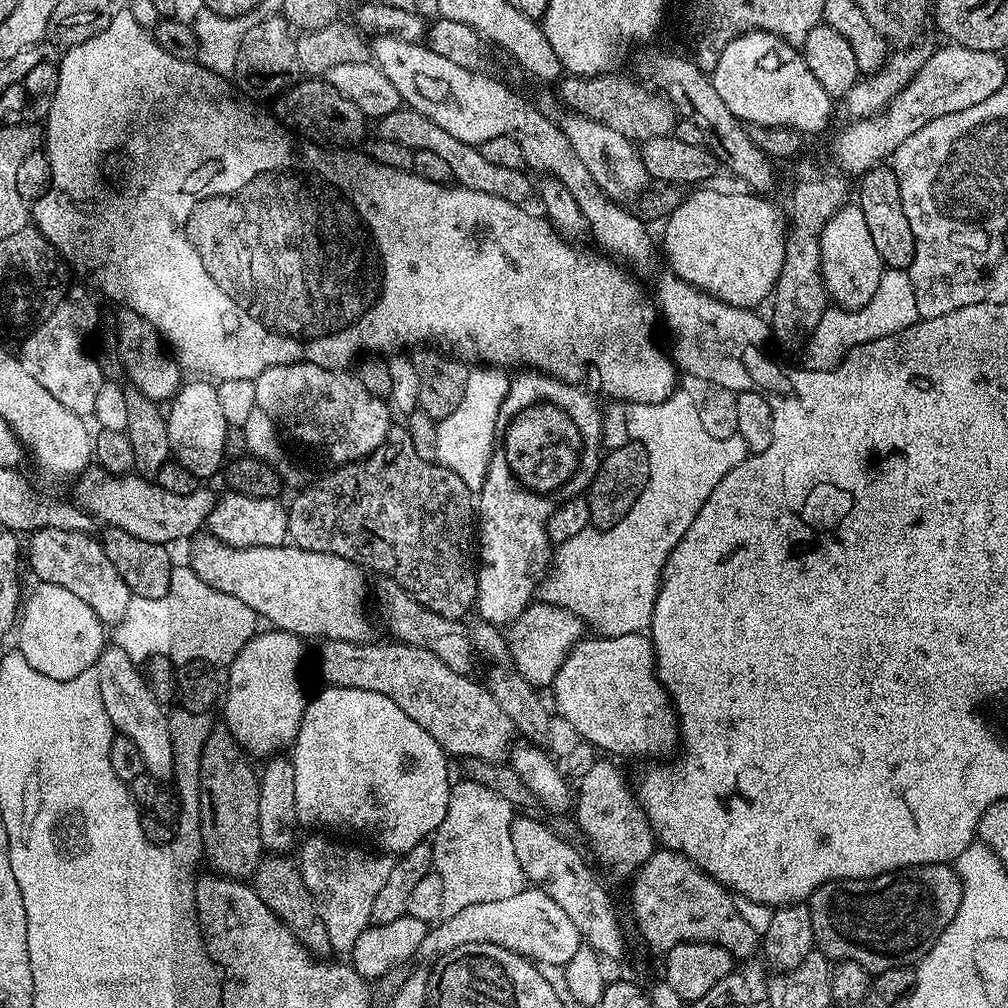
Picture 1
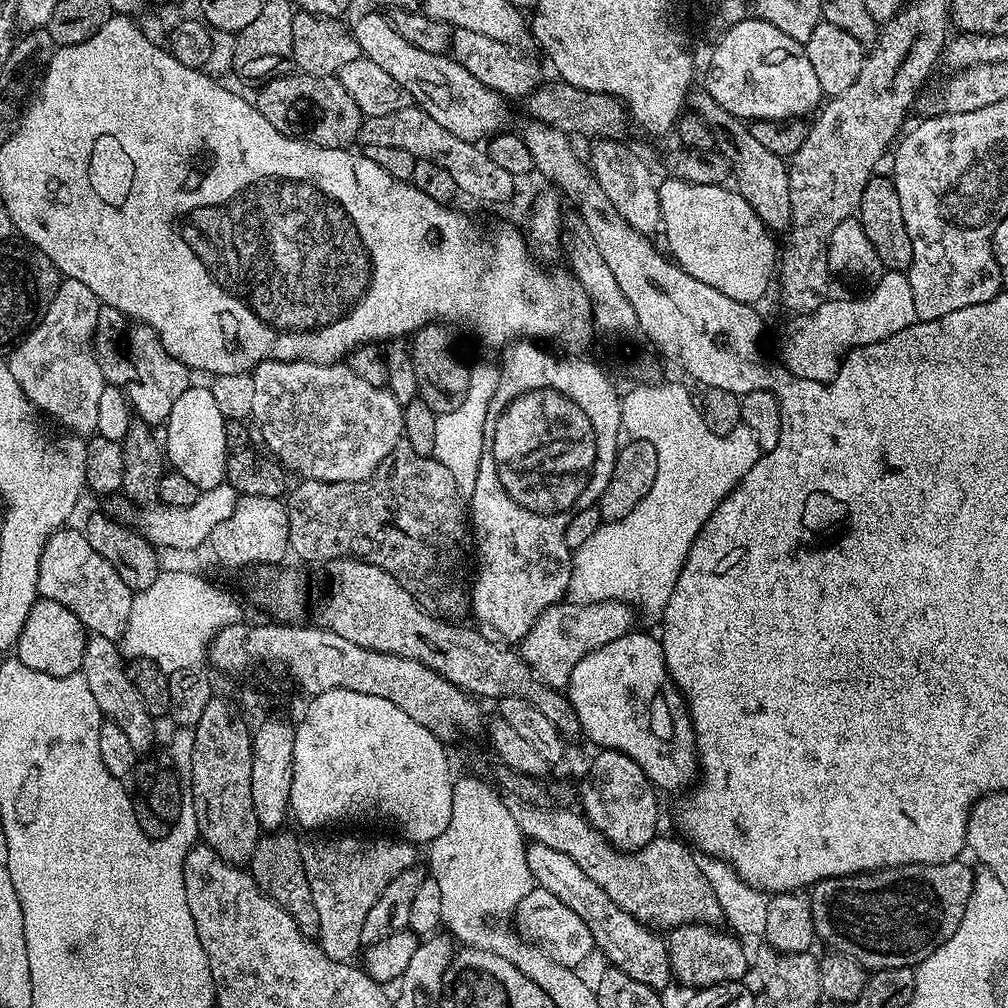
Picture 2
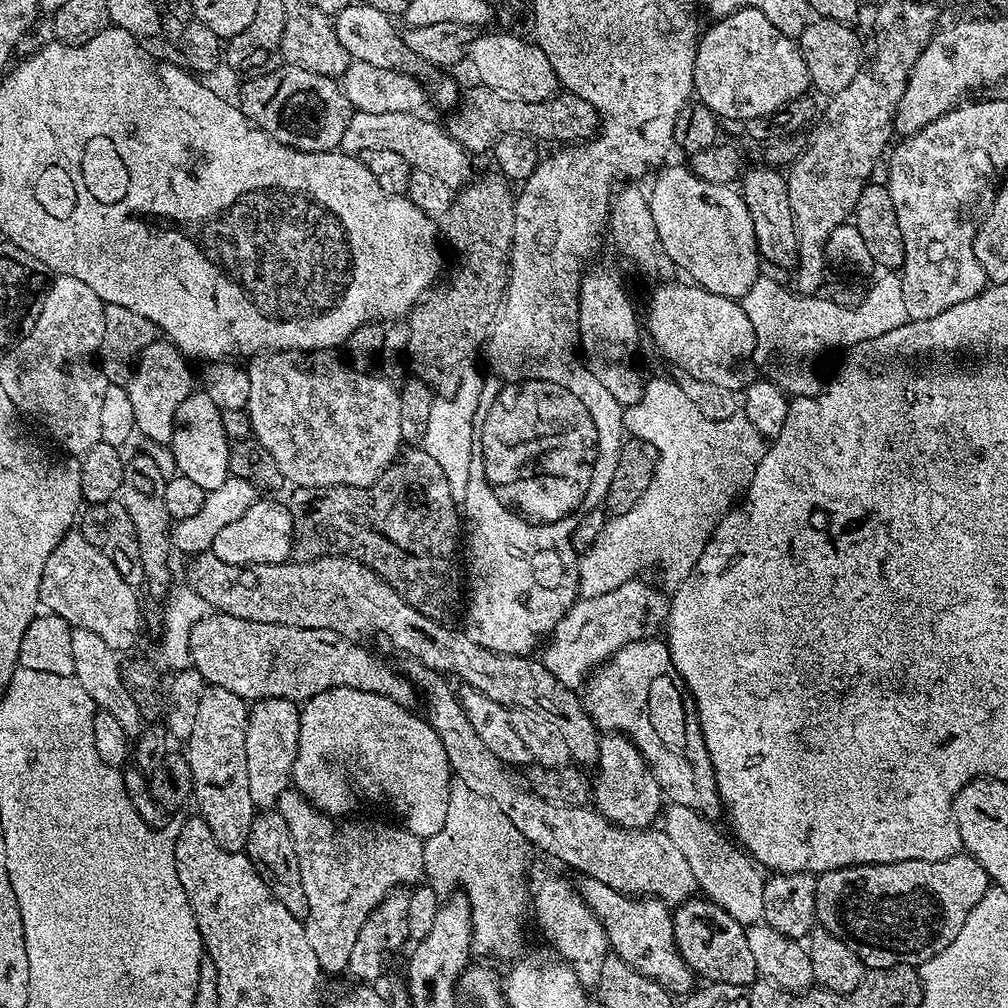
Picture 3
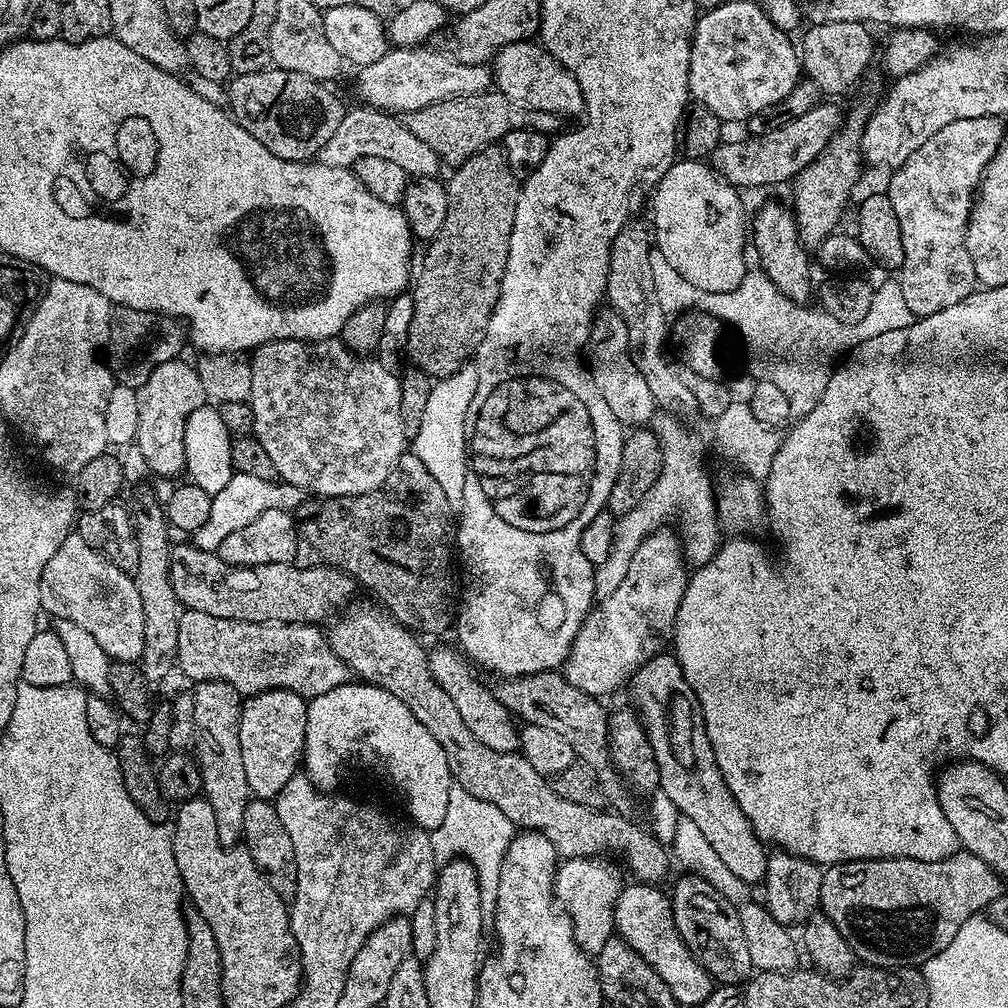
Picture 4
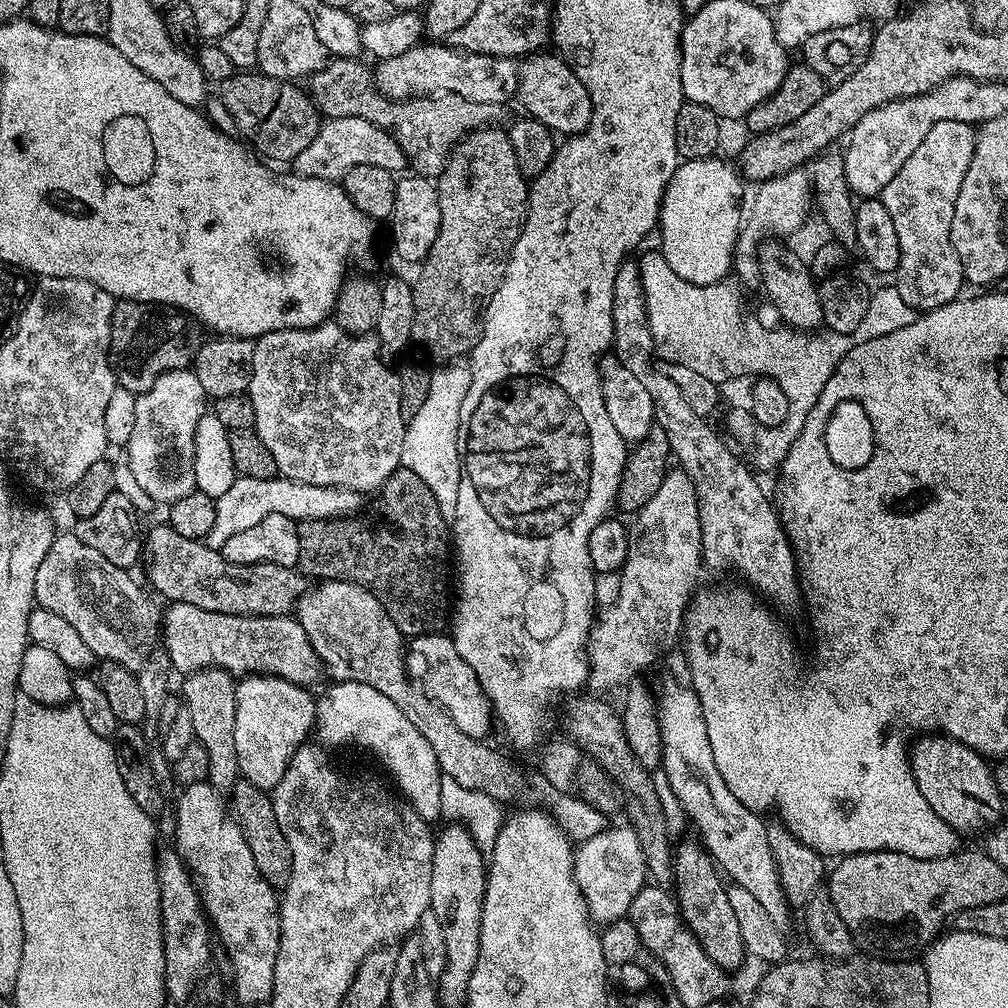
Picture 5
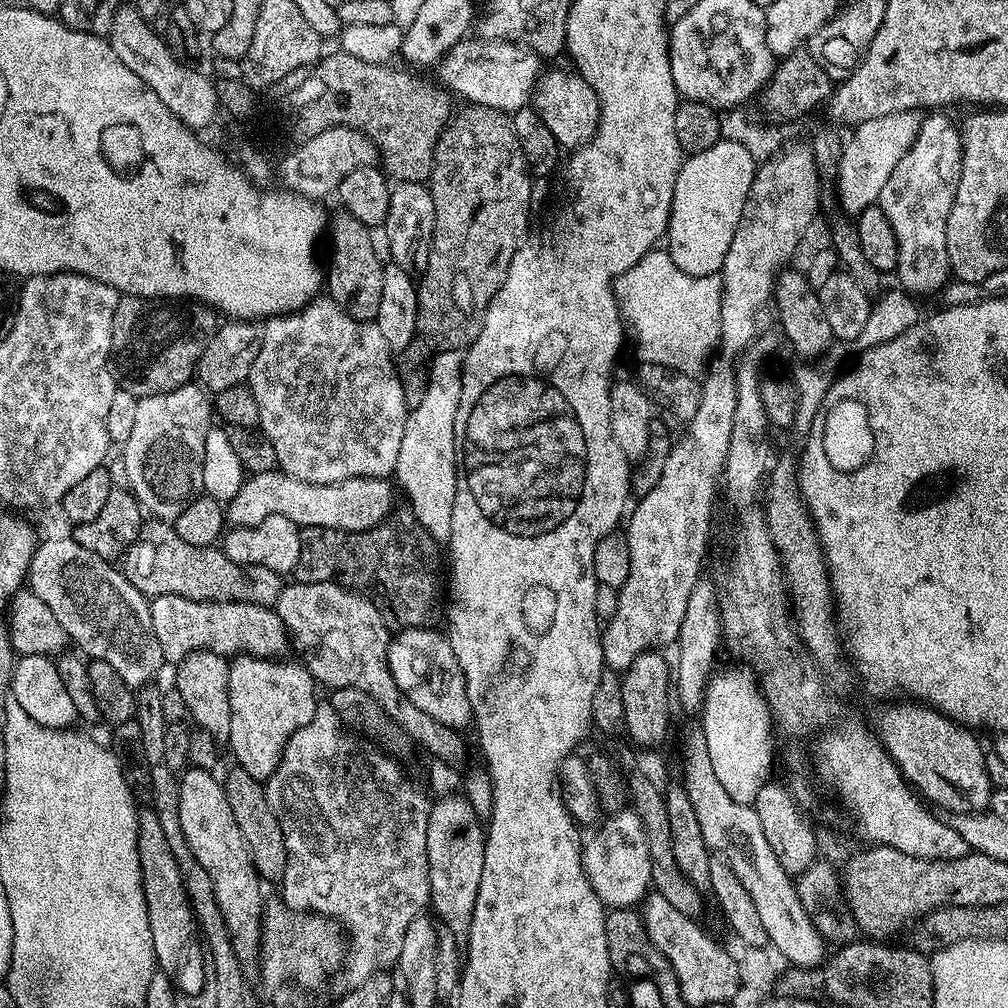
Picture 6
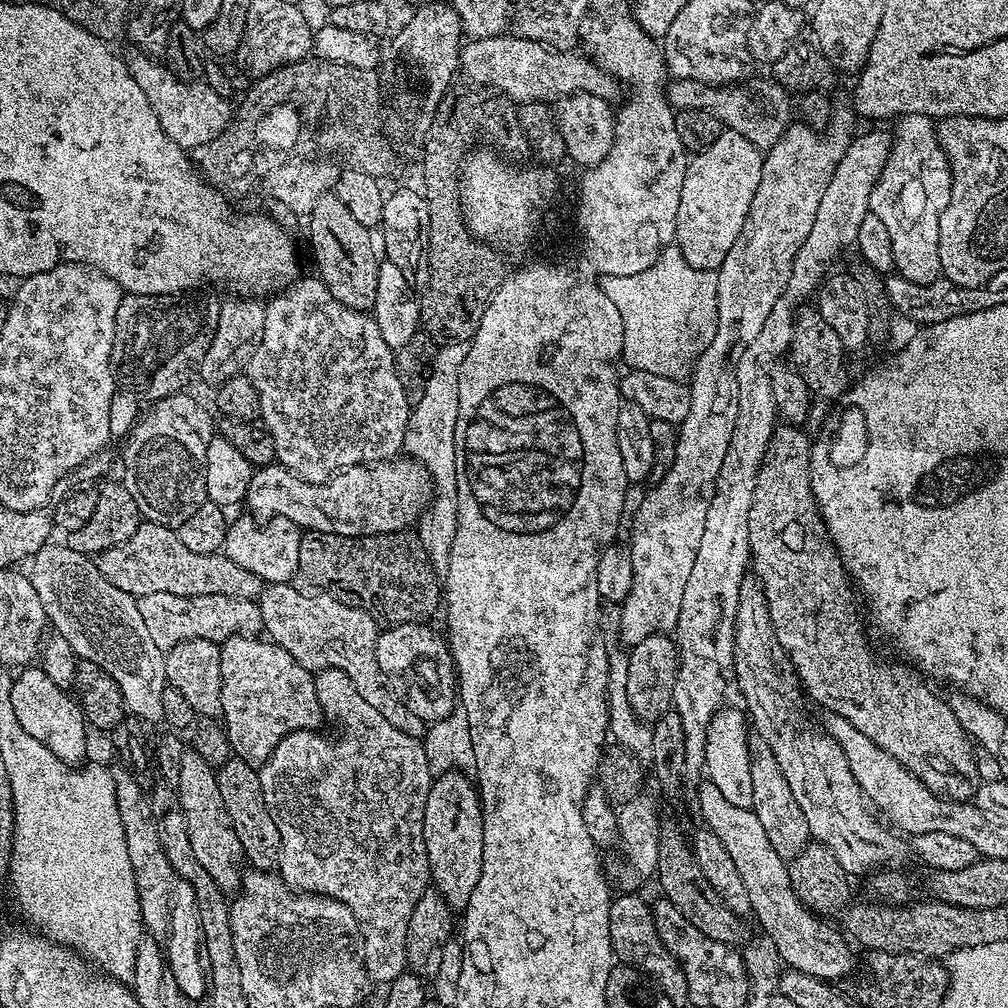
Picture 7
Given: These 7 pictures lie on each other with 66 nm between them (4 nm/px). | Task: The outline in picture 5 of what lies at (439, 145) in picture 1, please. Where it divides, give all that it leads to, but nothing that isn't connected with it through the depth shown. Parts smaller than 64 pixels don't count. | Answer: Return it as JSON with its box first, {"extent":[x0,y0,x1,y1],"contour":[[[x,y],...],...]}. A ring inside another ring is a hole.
{"extent":[294,116,409,182],"contour":[[[347,116],[325,119],[314,142],[310,142],[310,146],[306,146],[302,154],[298,154],[294,168],[299,175],[336,182],[354,166],[382,166],[382,170],[400,174],[409,164],[402,146],[384,128],[378,127],[374,122],[366,122],[366,118]]]}

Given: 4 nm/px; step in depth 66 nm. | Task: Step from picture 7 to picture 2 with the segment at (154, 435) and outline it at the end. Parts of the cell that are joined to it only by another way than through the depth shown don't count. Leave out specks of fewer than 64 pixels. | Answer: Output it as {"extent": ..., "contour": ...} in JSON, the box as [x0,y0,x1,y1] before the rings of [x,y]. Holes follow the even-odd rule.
{"extent":[126,322,190,426],"contour":[[[136,322],[127,329],[126,351],[128,359],[132,361],[134,373],[134,379],[126,389],[133,413],[149,426],[163,425],[170,410],[174,410],[174,402],[178,402],[182,390],[190,386],[190,370],[182,362],[178,362],[178,358],[174,358],[166,350],[166,346],[162,346],[160,335],[149,324]]]}

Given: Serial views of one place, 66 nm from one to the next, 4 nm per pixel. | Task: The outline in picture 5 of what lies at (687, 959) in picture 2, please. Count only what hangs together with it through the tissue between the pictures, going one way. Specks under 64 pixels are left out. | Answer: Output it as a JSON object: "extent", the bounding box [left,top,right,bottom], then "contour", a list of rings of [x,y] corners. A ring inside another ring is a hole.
{"extent":[674,839,746,970],"contour":[[[681,839],[674,848],[674,899],[680,909],[680,919],[718,966],[733,970],[746,960],[746,953],[734,910],[730,910],[728,889],[716,861],[708,855],[703,844],[686,839]]]}

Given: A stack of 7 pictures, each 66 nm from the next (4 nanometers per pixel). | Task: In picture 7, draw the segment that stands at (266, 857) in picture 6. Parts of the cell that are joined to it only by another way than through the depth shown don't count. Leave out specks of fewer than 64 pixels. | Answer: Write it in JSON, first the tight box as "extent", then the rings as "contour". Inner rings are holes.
{"extent":[216,758,280,872],"contour":[[[233,758],[216,768],[216,777],[222,802],[226,802],[226,810],[238,834],[245,861],[257,872],[276,872],[280,866],[280,835],[264,801],[259,771],[253,765]]]}

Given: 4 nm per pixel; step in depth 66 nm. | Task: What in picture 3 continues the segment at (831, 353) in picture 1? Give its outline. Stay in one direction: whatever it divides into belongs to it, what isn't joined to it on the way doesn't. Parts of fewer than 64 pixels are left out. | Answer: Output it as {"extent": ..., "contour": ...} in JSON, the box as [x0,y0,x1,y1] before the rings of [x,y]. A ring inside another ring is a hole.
{"extent":[742,270,909,398],"contour":[[[892,270],[885,271],[880,275],[884,276],[877,278],[876,285],[874,285],[873,288],[869,290],[869,292],[865,291],[860,303],[856,304],[853,308],[843,308],[842,306],[838,306],[833,300],[827,299],[820,294],[801,296],[793,291],[791,287],[788,287],[789,289],[783,288],[783,286],[780,285],[778,281],[771,280],[771,278],[768,277],[768,274],[760,275],[752,289],[748,291],[747,294],[745,294],[745,296],[742,298],[742,303],[744,309],[746,310],[746,314],[750,318],[750,322],[754,322],[756,343],[761,349],[763,349],[763,351],[764,348],[766,351],[768,351],[768,356],[770,359],[772,359],[772,368],[774,371],[776,371],[776,373],[774,373],[774,379],[776,383],[788,393],[789,397],[795,398],[798,396],[816,396],[822,391],[822,380],[820,384],[820,363],[822,363],[823,360],[831,354],[831,352],[838,351],[837,353],[839,353],[841,350],[853,348],[853,346],[858,342],[866,342],[870,338],[882,338],[882,334],[886,334],[890,330],[898,330],[898,326],[908,323],[909,318],[906,314],[906,301],[904,299],[904,295],[902,294],[902,282],[900,281],[899,275],[897,275],[897,273]]]}

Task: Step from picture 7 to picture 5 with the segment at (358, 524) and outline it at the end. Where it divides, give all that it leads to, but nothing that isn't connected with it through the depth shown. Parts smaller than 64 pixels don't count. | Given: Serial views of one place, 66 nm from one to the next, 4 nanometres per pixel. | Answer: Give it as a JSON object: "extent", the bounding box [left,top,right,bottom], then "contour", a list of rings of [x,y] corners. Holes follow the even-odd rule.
{"extent":[207,476,365,548],"contour":[[[237,476],[234,486],[216,500],[214,527],[210,529],[207,543],[211,548],[221,548],[234,534],[262,522],[270,514],[282,514],[297,522],[302,520],[339,520],[352,518],[364,504],[365,497],[349,488],[327,488],[313,484],[300,484],[297,480],[277,478],[246,478]]]}

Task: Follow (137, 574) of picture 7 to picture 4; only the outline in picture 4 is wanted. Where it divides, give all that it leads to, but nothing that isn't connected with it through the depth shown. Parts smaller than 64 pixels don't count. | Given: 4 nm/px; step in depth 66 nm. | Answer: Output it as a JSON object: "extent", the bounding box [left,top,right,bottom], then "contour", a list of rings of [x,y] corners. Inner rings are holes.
{"extent":[170,542,358,625],"contour":[[[185,542],[171,549],[172,561],[170,562],[170,582],[174,586],[174,594],[180,599],[181,605],[185,609],[201,612],[202,614],[214,614],[214,618],[230,618],[238,622],[286,622],[287,624],[315,624],[323,625],[325,622],[331,621],[341,610],[349,607],[348,599],[352,596],[352,591],[358,588],[357,581],[349,576],[347,572],[341,572],[339,568],[329,568],[321,566],[319,568],[299,568],[294,562],[291,564],[259,564],[258,566],[242,566],[237,568],[229,566],[228,563],[221,558],[216,552],[203,552],[191,542]]]}

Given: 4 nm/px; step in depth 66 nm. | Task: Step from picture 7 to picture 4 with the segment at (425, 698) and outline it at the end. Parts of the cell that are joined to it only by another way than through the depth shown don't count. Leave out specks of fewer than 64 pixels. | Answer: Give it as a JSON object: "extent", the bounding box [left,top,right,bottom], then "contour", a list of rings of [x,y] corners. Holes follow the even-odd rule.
{"extent":[428,648,520,751],"contour":[[[436,648],[428,652],[428,668],[432,671],[432,677],[438,682],[438,686],[442,686],[442,690],[446,690],[446,694],[450,694],[450,699],[458,714],[462,714],[462,722],[466,722],[470,734],[474,734],[474,738],[478,738],[482,746],[490,746],[490,750],[517,751],[520,747],[520,733],[513,713],[508,712],[502,702],[498,702],[495,691],[491,687],[487,688],[472,673],[470,667],[472,666],[465,657],[454,648]]]}

